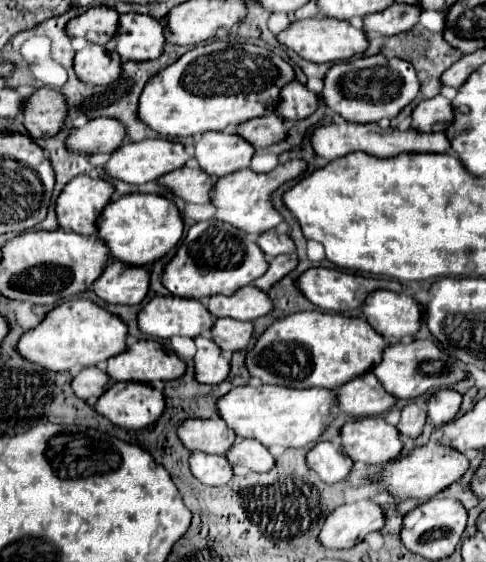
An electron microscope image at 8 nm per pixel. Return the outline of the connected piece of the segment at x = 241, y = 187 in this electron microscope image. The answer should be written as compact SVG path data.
M288 160L286 164L280 164L278 168L274 168L272 172L266 172L266 174L258 174L250 168L244 168L240 172L234 172L230 176L220 178L216 188L214 188L214 196L212 196L212 204L218 208L216 218L222 222L230 222L236 228L242 228L246 232L254 232L254 234L262 234L262 232L276 228L280 222L284 222L284 218L274 208L272 194L284 182L302 176L306 172L306 168L308 168L306 160Z

